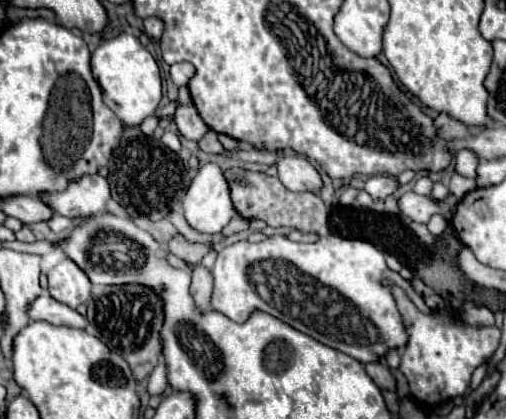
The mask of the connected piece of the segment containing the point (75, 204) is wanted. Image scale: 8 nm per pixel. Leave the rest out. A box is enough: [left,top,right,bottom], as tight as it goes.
[43,175,111,219]

